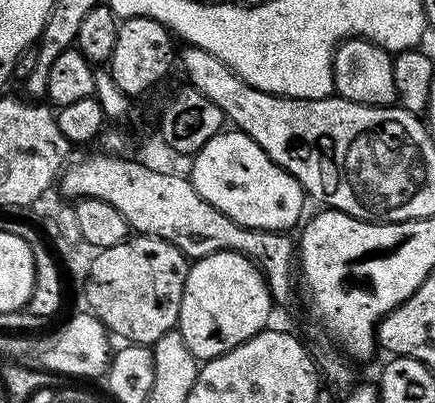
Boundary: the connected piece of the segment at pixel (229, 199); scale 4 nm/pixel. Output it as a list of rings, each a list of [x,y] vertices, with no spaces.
[[[237,130],[220,131],[212,138],[208,138],[208,142],[204,142],[202,149],[195,152],[193,158],[194,165],[189,181],[196,194],[200,194],[204,202],[216,206],[220,214],[232,218],[232,222],[245,228],[255,228],[265,232],[289,233],[290,228],[299,227],[303,219],[302,211],[306,208],[306,202],[308,203],[305,189],[292,174],[278,166],[248,134]]]

